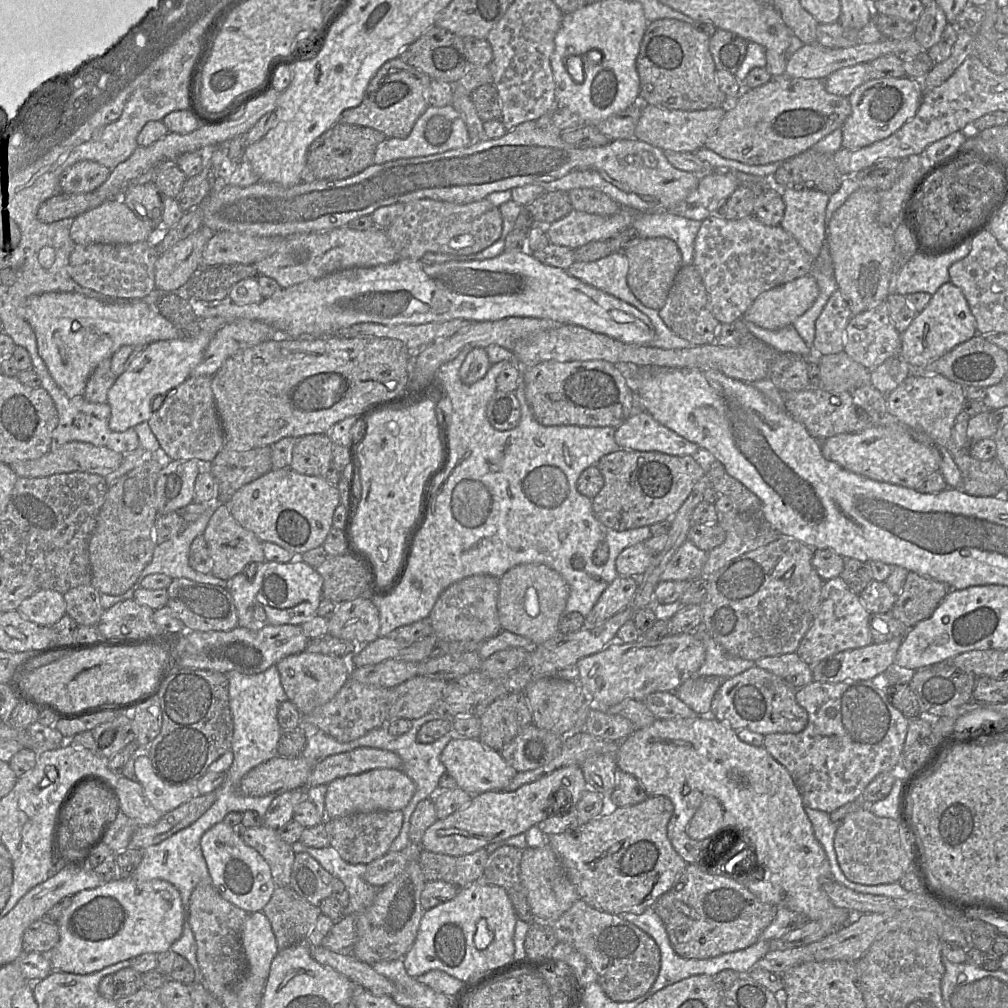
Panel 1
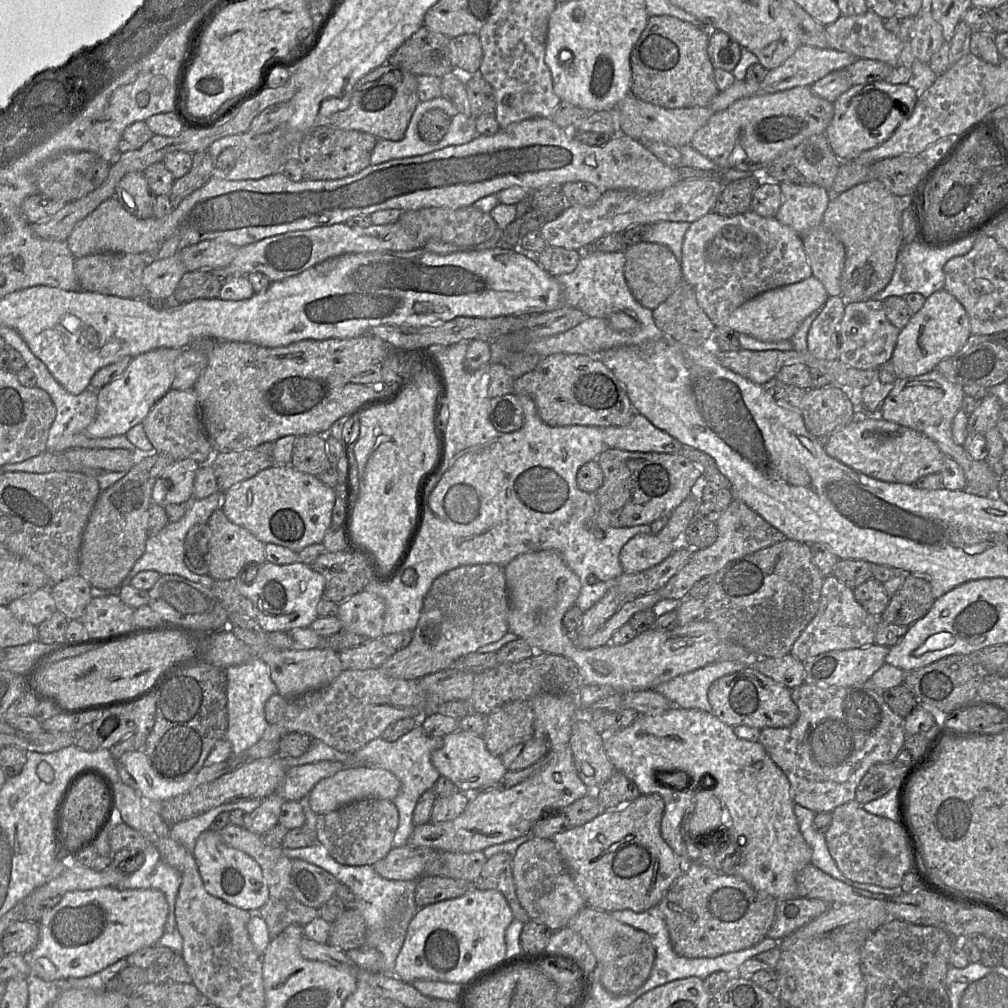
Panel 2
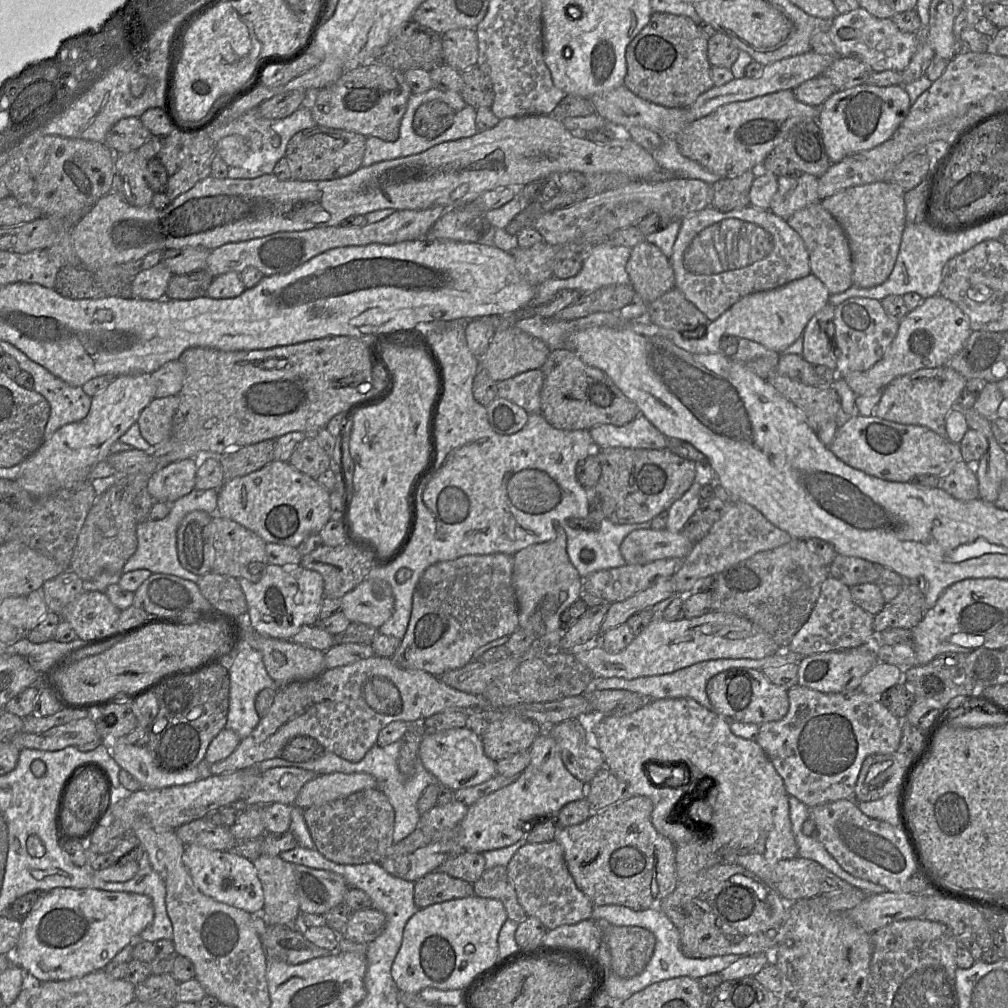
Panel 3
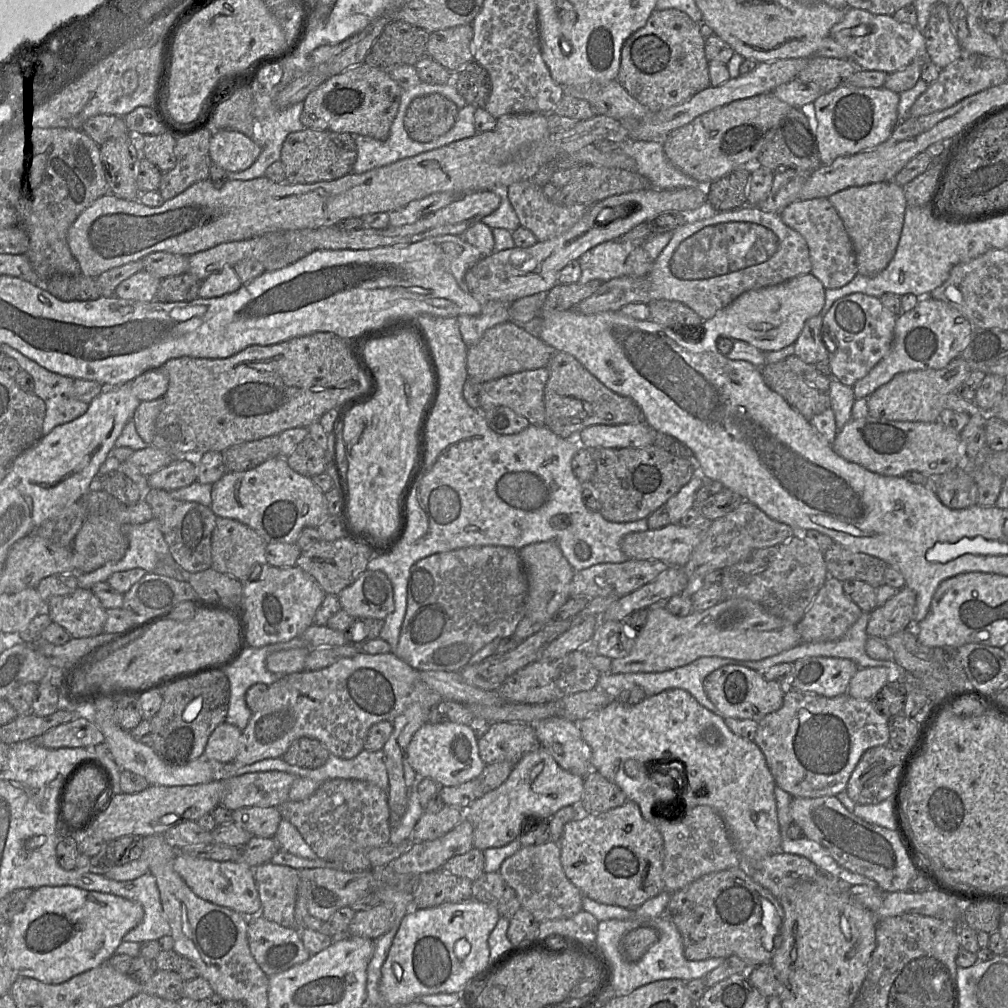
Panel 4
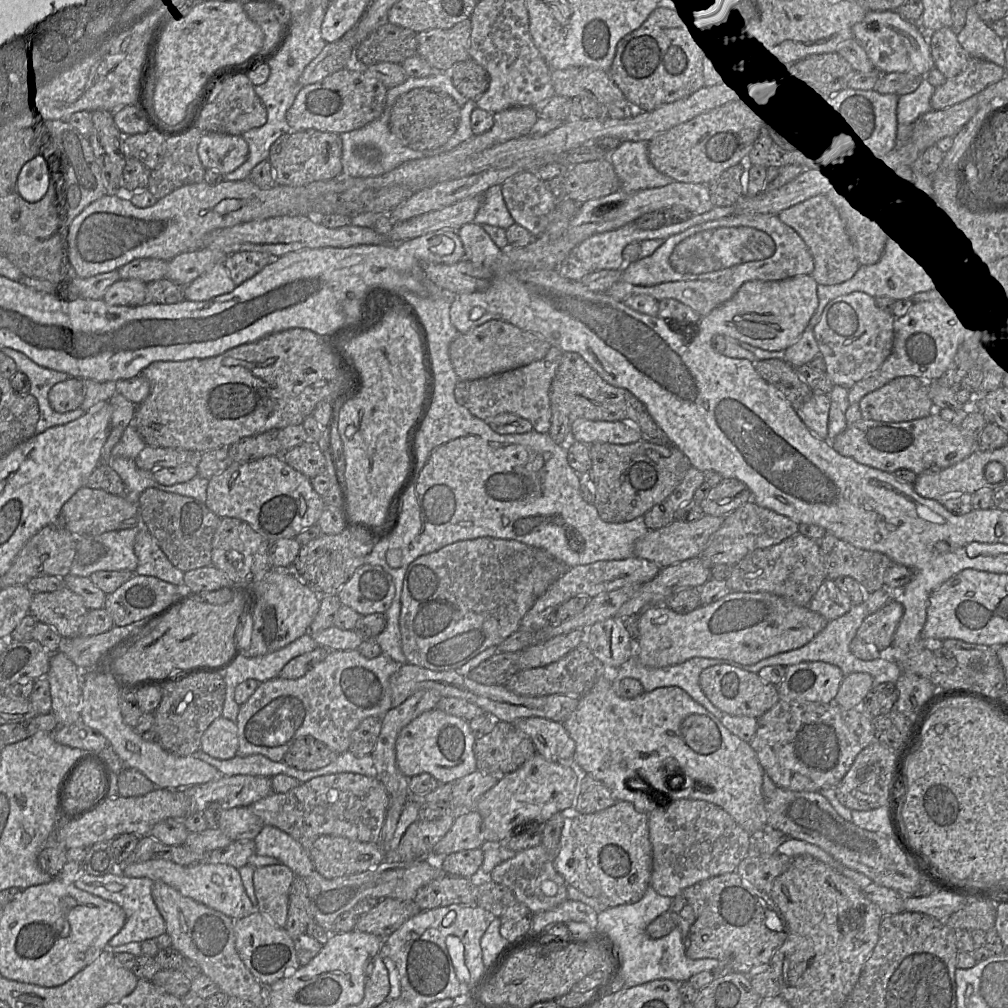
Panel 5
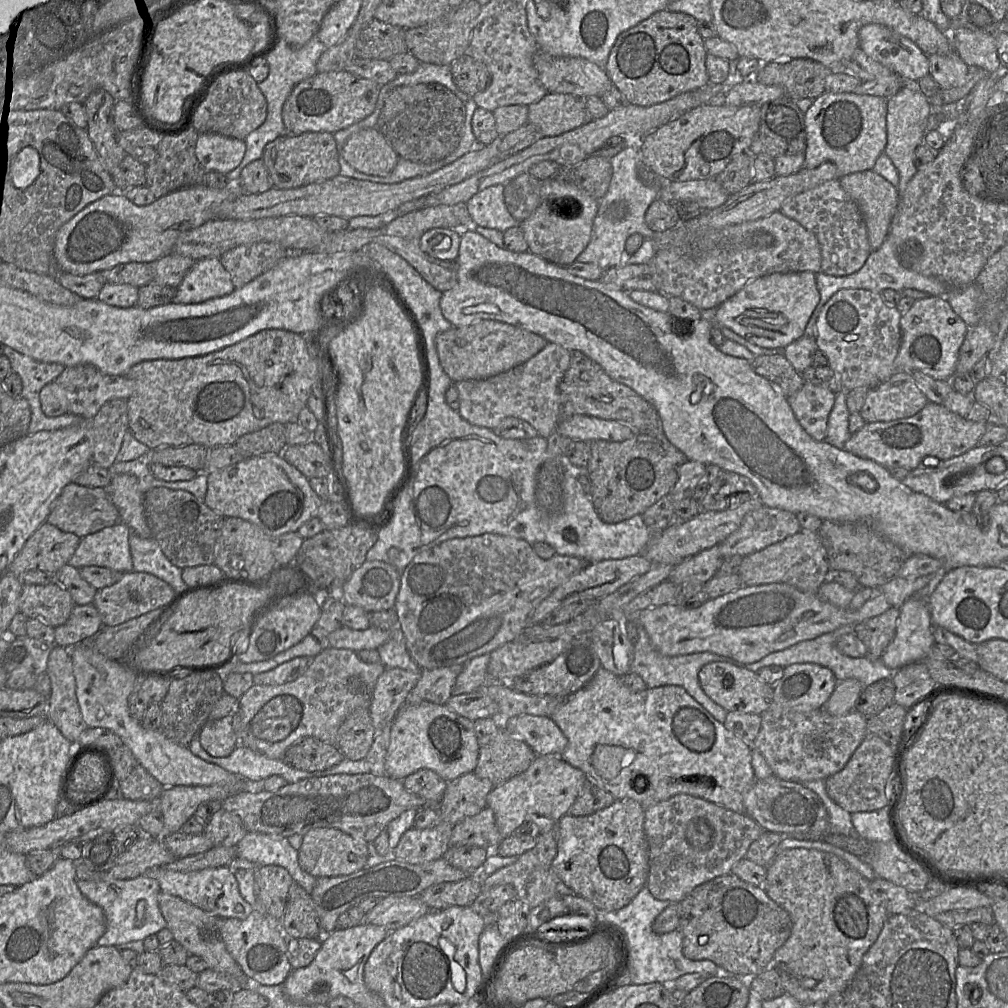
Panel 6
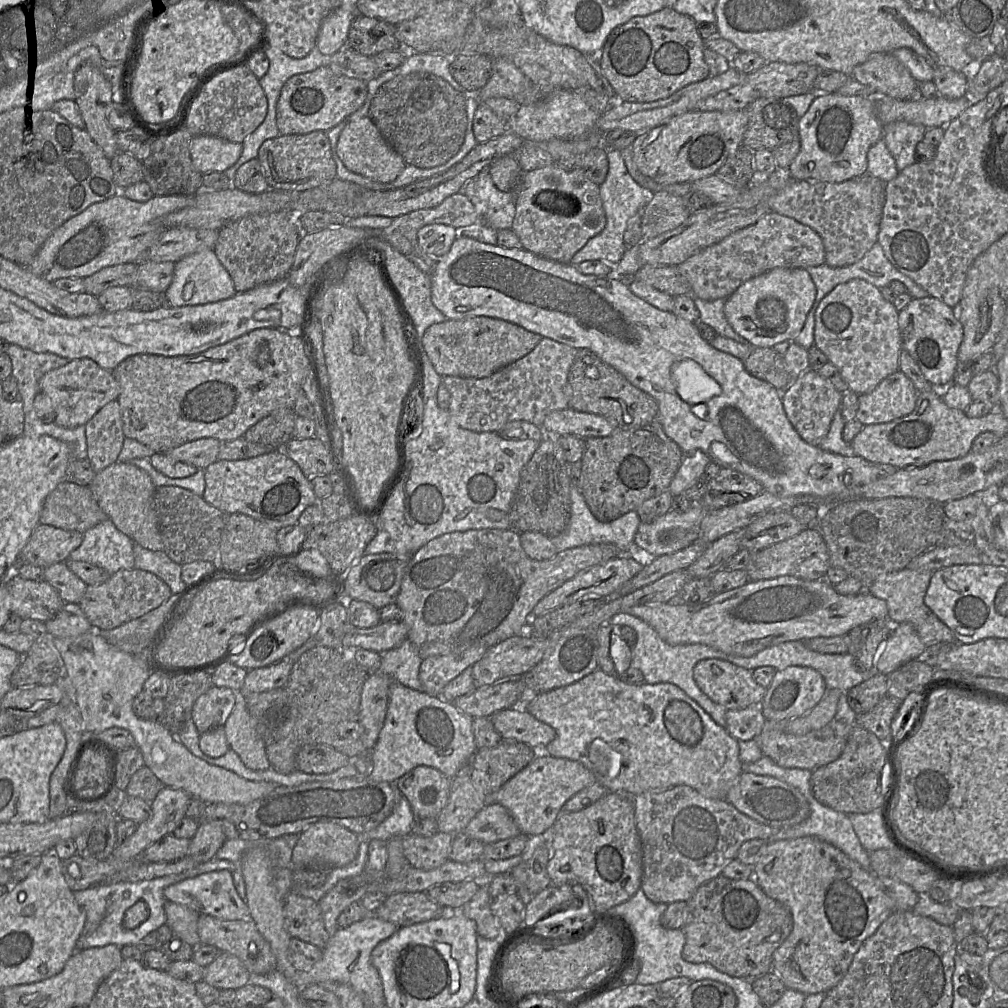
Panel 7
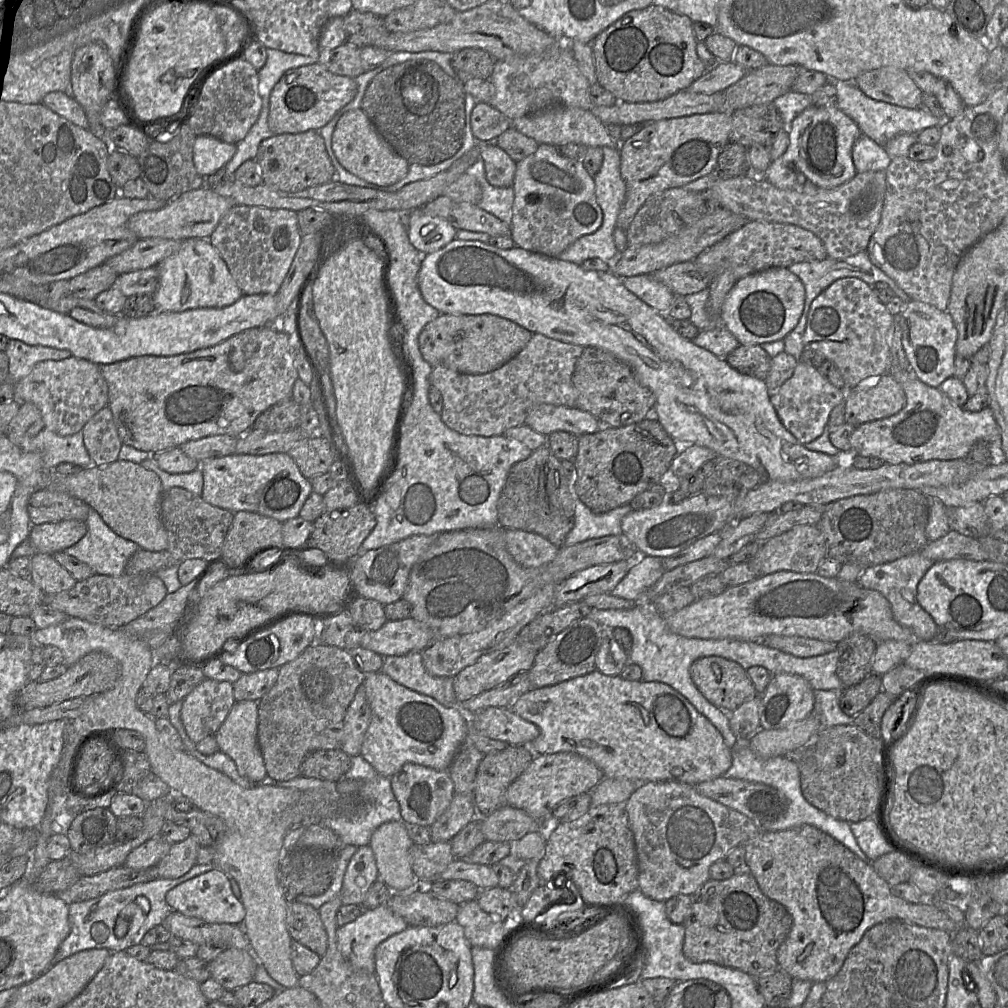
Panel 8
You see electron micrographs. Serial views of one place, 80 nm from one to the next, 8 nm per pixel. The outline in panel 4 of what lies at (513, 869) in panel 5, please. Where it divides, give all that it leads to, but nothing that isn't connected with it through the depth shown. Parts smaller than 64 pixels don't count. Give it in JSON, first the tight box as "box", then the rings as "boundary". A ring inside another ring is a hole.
{"box":[498,806,583,922],"boundary":[[[578,806],[559,809],[549,820],[550,840],[531,846],[522,846],[515,854],[505,859],[498,872],[516,892],[521,907],[527,909],[538,922],[557,918],[569,918],[583,910],[582,893],[570,882],[560,861],[559,840],[566,823],[581,813]]]}

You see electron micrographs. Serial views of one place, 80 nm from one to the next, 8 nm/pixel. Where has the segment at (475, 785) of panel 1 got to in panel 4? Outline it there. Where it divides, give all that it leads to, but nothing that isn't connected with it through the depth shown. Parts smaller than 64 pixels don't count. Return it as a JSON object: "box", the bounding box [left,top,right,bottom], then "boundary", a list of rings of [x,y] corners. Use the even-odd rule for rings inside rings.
{"box":[407,722,486,787],"boundary":[[[426,722],[413,735],[408,747],[407,758],[418,777],[430,778],[439,787],[456,786],[476,779],[486,764],[481,760],[478,738],[468,724]]]}

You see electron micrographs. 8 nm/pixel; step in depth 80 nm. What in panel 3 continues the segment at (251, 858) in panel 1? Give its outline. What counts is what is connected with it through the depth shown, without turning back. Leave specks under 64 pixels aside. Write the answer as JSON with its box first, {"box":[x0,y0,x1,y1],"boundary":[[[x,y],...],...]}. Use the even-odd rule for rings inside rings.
{"box":[182,844,263,914],"boundary":[[[197,844],[185,846],[182,860],[194,884],[203,894],[250,914],[263,909],[263,889],[251,860],[228,851],[209,849]]]}

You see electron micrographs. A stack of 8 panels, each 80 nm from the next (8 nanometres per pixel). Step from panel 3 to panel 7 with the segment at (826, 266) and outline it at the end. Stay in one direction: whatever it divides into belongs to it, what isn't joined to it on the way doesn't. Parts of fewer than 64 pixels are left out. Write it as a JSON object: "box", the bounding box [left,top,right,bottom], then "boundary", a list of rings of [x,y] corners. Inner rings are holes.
{"box":[769,175,886,267],"boundary":[[[863,175],[841,183],[789,180],[769,200],[770,212],[809,227],[822,239],[825,264],[843,267],[854,264],[878,242],[885,203],[886,182]]]}

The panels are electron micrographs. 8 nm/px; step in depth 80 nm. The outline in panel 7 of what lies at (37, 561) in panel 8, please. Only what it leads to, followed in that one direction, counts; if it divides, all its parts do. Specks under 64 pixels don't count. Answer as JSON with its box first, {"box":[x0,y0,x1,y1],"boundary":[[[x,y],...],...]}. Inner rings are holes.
{"box":[43,562,87,604],"boundary":[[[64,562],[43,568],[43,574],[44,581],[57,590],[64,603],[78,604],[84,596],[87,585]]]}

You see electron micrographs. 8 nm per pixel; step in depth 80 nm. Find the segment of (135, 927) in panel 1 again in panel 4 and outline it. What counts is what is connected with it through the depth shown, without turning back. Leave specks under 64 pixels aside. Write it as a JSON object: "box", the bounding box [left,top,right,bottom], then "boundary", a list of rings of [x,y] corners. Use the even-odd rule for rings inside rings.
{"box":[4,885,143,984],"boundary":[[[71,885],[39,887],[29,897],[24,909],[9,922],[4,945],[7,960],[20,977],[60,984],[108,961],[123,941],[124,935],[137,926],[143,916],[141,904],[117,895],[88,891]]]}

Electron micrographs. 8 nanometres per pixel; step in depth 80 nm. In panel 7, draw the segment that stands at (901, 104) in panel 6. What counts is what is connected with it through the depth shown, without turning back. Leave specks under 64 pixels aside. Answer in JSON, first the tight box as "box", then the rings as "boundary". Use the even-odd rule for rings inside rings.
{"box":[883,121,927,171],"boundary":[[[895,121],[884,127],[883,140],[895,159],[897,171],[915,163],[915,149],[927,128],[920,124]]]}

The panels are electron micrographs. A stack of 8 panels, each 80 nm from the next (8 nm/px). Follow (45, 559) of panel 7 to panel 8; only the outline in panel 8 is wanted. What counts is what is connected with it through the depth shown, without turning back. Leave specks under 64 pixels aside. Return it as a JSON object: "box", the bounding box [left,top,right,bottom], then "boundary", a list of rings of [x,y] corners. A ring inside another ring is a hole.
{"box":[28,520,87,555],"boundary":[[[63,520],[32,525],[28,537],[36,553],[53,555],[79,542],[87,532],[86,521]]]}

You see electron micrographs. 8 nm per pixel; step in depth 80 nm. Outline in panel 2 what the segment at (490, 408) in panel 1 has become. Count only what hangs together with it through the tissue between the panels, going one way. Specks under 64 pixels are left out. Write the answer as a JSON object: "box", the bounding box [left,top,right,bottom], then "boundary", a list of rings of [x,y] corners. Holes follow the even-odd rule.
{"box":[489,393,524,433],"boundary":[[[508,393],[491,398],[489,419],[494,428],[502,433],[517,431],[524,425],[524,411],[518,396]]]}

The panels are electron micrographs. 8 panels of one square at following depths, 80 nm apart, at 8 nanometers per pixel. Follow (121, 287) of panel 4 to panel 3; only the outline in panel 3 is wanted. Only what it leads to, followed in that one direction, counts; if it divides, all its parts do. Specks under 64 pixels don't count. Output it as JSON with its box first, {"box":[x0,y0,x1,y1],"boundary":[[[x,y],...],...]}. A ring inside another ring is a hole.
{"box":[131,263,173,300],"boundary":[[[162,263],[140,271],[131,279],[134,298],[161,300],[165,298],[168,283],[173,274]]]}

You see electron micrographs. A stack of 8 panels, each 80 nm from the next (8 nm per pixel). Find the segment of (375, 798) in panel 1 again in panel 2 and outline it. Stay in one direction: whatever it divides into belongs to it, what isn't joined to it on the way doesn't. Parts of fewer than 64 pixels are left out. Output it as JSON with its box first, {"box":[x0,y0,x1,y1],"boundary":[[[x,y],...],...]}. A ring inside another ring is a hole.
{"box":[307,767,400,815],"boundary":[[[348,767],[335,775],[321,779],[307,795],[308,804],[317,815],[329,813],[352,801],[362,798],[379,798],[392,801],[400,790],[399,779],[382,768]]]}

